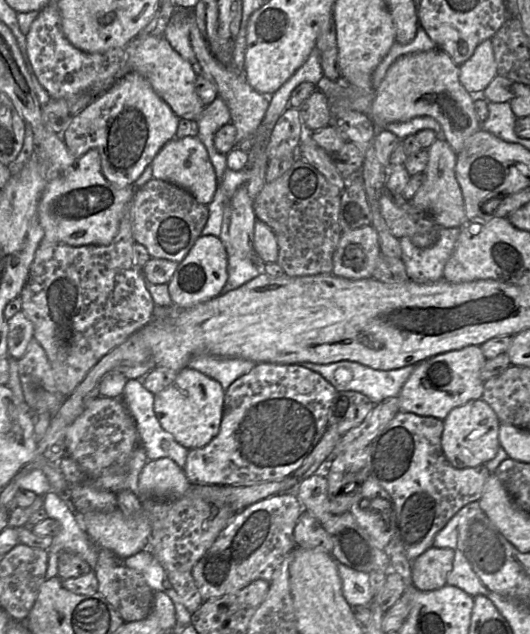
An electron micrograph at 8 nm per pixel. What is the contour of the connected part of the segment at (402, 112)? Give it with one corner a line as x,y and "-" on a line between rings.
436,48
403,55
393,62
374,92
369,117
378,130
394,122
419,116
432,117
440,124
442,137
457,155
467,139
481,127
474,110
474,98
459,81
459,66

